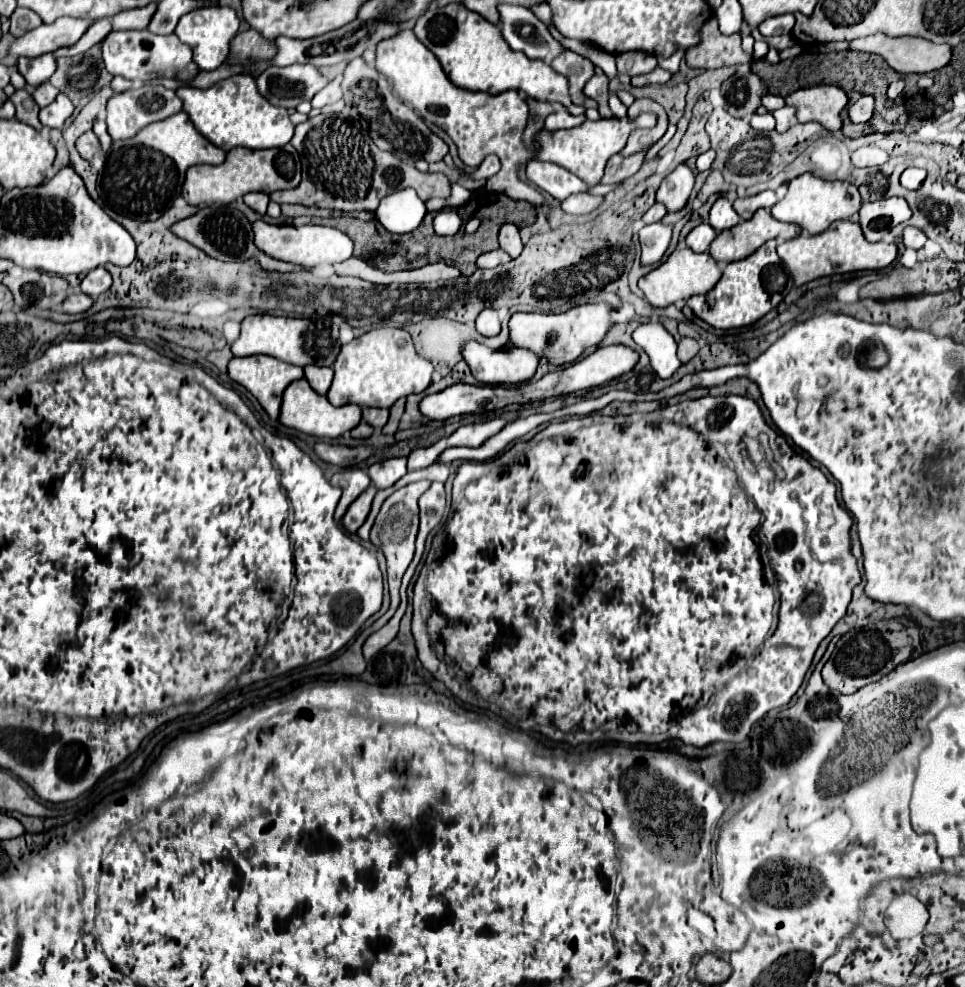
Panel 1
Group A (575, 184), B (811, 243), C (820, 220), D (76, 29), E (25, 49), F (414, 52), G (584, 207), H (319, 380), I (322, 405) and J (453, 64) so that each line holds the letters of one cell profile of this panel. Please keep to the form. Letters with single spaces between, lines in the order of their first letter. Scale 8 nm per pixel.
A
B
C
D E
F
G
H
I
J

